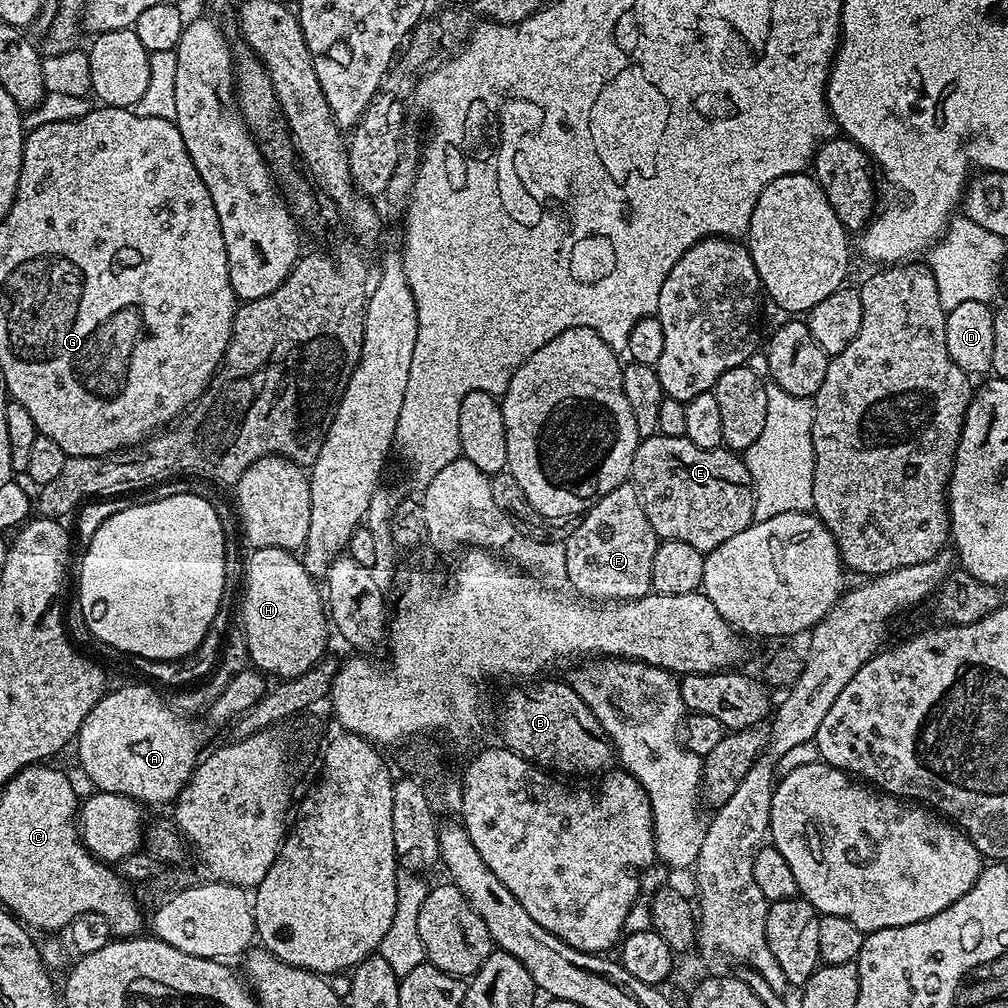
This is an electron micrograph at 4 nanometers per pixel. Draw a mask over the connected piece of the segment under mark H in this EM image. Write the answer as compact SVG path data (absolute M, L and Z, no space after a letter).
M253 548L247 554L248 561L244 564L244 601L240 604L238 624L246 634L251 667L269 677L276 676L272 678L279 678L281 681L293 680L294 677L309 672L329 651L330 617L326 611L321 585L304 569L304 561L296 552L277 548Z

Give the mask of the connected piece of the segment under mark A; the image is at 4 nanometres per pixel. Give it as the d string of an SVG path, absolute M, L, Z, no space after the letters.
M140 683L144 684L124 684L113 692L105 691L94 710L86 714L74 749L95 791L124 794L144 806L171 805L205 751L204 728L199 719L182 716L171 708L151 683Z

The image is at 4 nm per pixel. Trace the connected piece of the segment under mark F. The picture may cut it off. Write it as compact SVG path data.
M631 482L618 485L606 498L598 501L583 516L575 521L576 529L563 541L566 550L567 583L572 584L571 591L577 597L587 598L593 602L623 602L637 600L652 592L650 569L654 567L654 550L658 538L654 534L654 526L650 526L650 518L646 518L646 510L642 508L636 486Z

